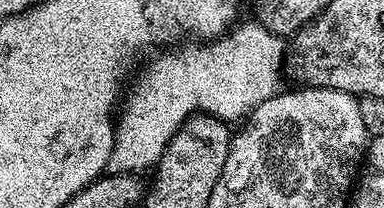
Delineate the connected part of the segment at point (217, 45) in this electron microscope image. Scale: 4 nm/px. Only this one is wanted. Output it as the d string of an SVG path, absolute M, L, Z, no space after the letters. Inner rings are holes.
M259 21L237 22L227 33L201 43L201 47L180 47L177 51L162 52L157 59L150 60L141 69L136 80L131 80L132 88L129 91L127 88L118 107L116 136L106 168L107 174L137 175L144 171L151 172L176 130L197 112L225 121L240 121L255 107L262 105L262 101L270 101L270 97L280 94L280 74L286 71L286 43L281 36L263 27Z

